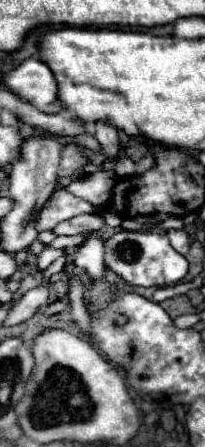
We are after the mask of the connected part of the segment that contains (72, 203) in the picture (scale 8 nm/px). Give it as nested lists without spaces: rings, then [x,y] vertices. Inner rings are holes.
[[[64,188],[62,190],[56,190],[52,194],[52,198],[48,200],[48,204],[42,208],[40,216],[38,216],[38,232],[42,230],[52,230],[58,222],[64,222],[64,220],[70,220],[78,214],[94,214],[94,212],[100,212],[98,208],[90,206],[86,200],[82,198],[76,198],[72,196],[70,192],[66,192]]]

